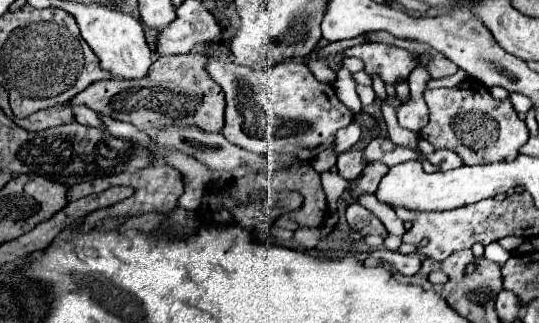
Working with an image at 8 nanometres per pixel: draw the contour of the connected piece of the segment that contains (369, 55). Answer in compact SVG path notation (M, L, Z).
M362 43L342 51L344 57L358 57L366 65L370 77L378 75L386 85L398 85L398 81L408 81L408 75L418 65L418 55L406 49L382 43Z

